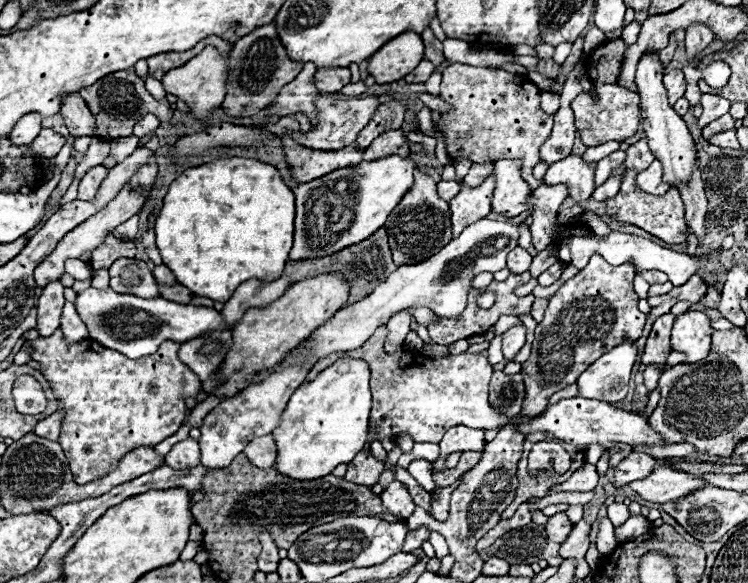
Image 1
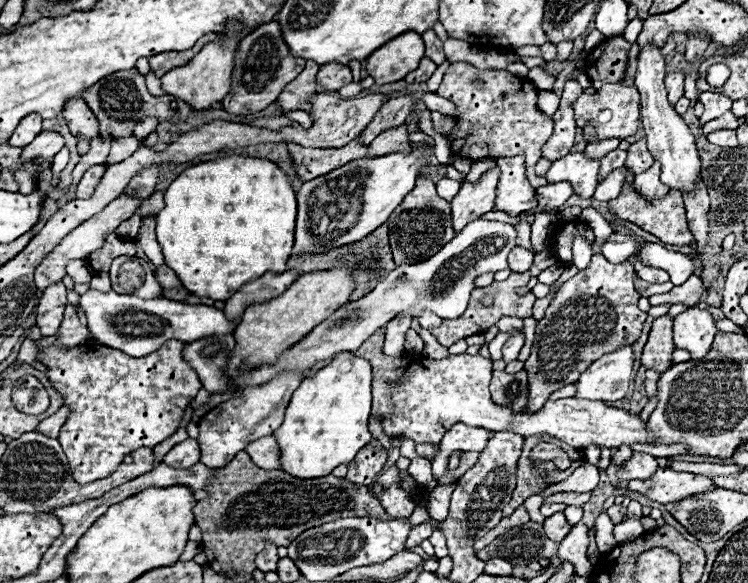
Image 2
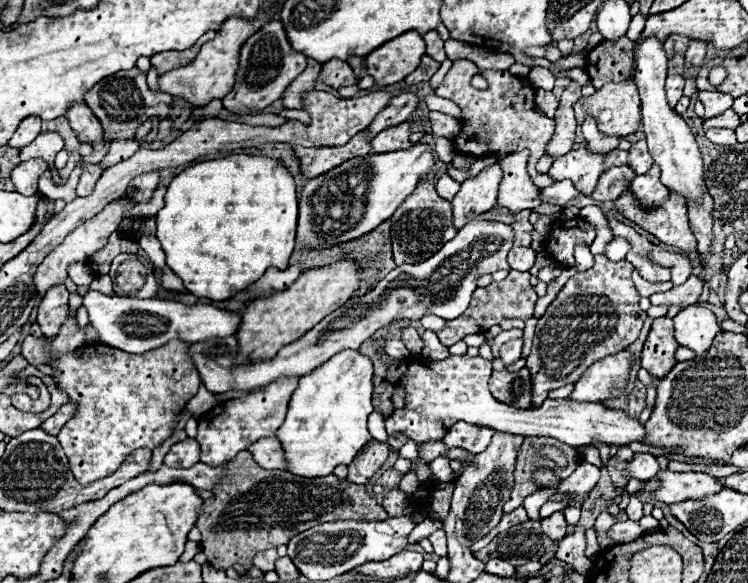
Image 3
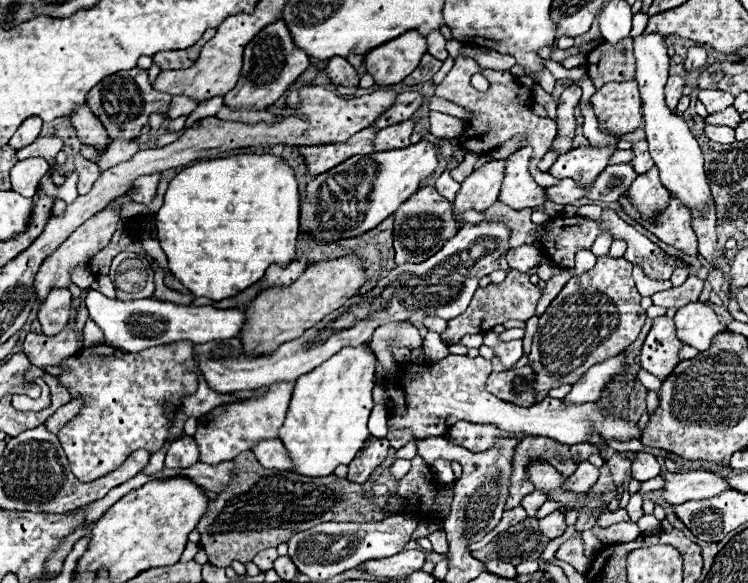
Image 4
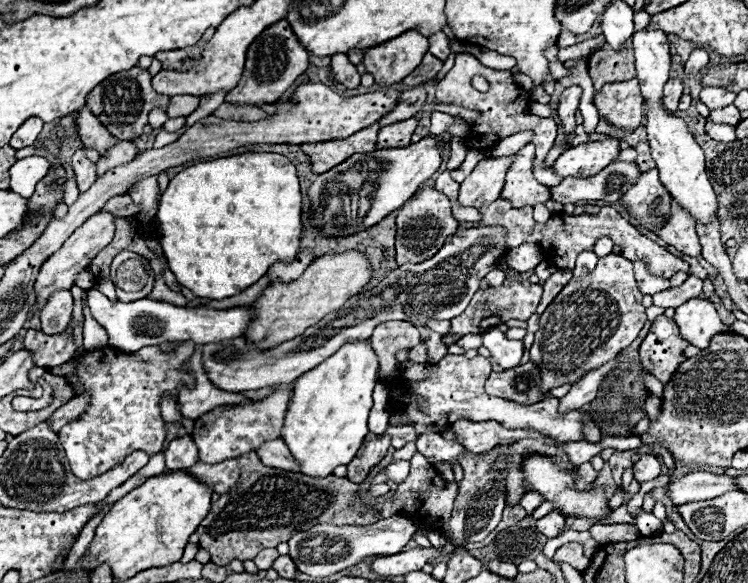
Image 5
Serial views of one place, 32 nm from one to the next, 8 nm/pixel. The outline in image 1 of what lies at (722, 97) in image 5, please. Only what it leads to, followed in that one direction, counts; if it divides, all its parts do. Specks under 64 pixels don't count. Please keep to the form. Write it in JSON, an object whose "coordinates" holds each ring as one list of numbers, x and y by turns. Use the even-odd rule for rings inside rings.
{"coordinates":[[702,94,700,104,702,104,702,108,704,108,702,116,698,118,700,128,704,128,706,124,714,122,716,118,720,118,722,114,726,114,726,112,730,110,730,100,722,98,722,96,716,96,716,94]]}

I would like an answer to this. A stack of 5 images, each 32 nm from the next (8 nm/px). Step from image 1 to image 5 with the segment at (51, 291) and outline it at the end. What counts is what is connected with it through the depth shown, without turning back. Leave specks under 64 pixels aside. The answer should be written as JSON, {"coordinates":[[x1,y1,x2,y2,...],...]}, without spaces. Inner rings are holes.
{"coordinates":[[68,290,52,294,50,302,42,308,42,314,40,314,42,332,44,334,62,334,70,324,72,308,74,308,74,298]]}

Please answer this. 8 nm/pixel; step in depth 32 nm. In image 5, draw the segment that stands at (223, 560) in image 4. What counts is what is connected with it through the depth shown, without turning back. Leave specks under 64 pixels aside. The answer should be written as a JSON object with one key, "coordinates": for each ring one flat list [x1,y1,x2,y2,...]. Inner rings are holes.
{"coordinates":[[256,452,242,454,242,478,230,494,222,494,212,502,210,514,198,526,200,548,210,552,218,566,232,560,252,560,260,550,288,542,298,530,310,530,314,524,372,524,382,516,364,506,356,496,358,484,348,478,312,478,306,474,290,474,264,466]]}

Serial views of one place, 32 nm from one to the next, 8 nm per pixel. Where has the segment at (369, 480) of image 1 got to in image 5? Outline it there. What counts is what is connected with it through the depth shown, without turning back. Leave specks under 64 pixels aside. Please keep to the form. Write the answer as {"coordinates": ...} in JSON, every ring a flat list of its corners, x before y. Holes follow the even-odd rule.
{"coordinates":[[368,434,362,442,362,448,356,452,354,460,348,464,348,478,352,482,362,482,372,466,376,466,390,448,390,436,388,434]]}

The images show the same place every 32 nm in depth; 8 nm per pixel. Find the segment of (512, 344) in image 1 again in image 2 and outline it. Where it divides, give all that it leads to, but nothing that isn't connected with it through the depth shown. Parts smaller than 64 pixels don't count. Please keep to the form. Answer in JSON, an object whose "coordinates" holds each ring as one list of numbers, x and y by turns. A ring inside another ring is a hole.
{"coordinates":[[520,330,518,336,512,336,512,338,502,346,502,360,504,360,506,364,508,364,508,362,514,362,514,360,518,358,518,354,520,354,522,344,524,344,524,334,522,334,522,330]]}

